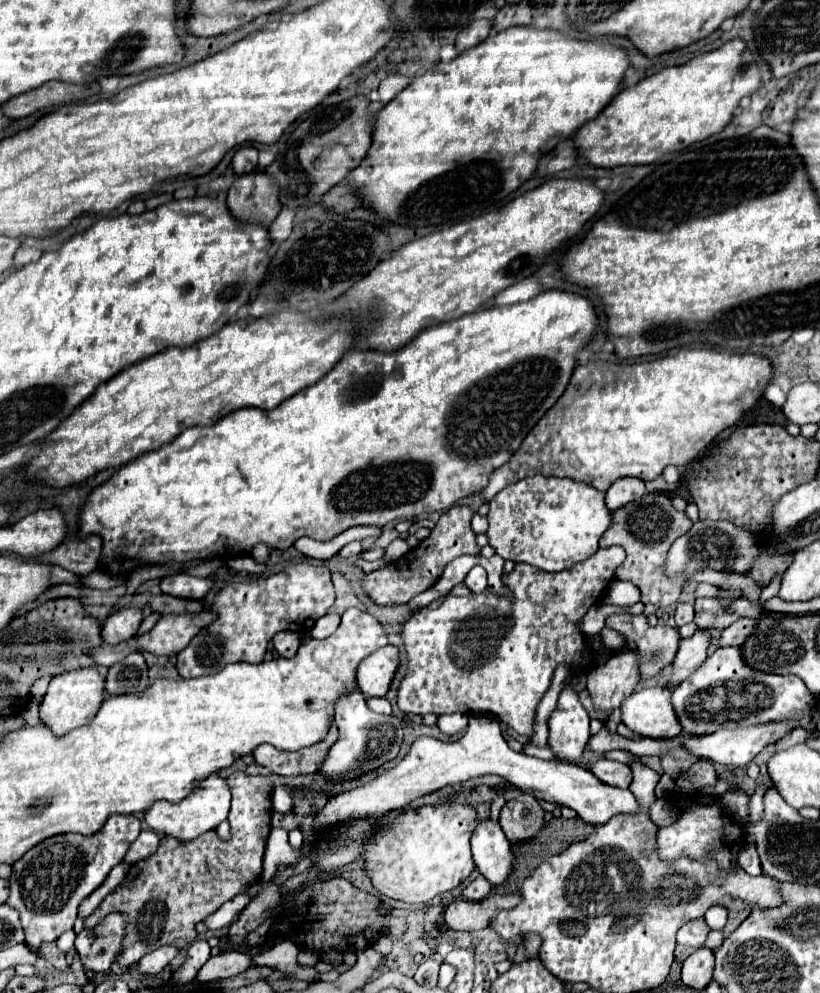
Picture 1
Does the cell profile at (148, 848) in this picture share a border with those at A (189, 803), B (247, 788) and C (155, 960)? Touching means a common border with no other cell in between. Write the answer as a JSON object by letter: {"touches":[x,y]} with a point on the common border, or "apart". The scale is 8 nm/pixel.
{"A":{"touches":[154,831]},"B":{"touches":[149,855]},"C":"apart"}

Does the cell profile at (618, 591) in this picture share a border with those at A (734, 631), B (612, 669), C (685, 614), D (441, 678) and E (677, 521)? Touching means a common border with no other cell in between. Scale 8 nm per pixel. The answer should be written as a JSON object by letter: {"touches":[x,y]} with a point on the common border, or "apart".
{"A":"apart","B":"apart","C":"apart","D":{"touches":[606,591]},"E":{"touches":[633,584]}}

